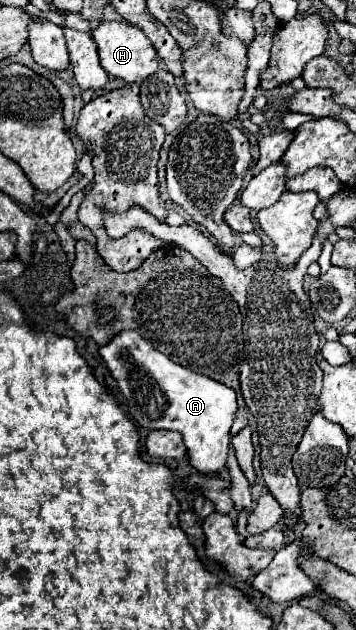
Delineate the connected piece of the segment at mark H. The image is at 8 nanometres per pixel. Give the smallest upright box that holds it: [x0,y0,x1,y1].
[90,22,160,84]

